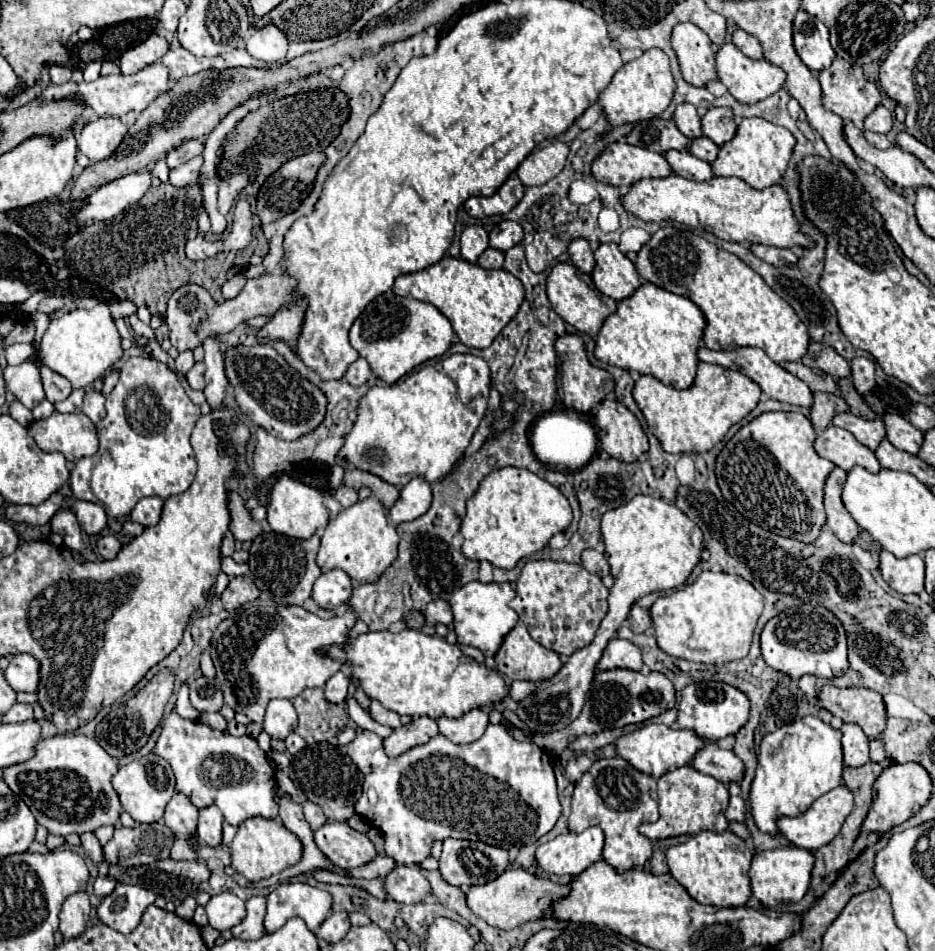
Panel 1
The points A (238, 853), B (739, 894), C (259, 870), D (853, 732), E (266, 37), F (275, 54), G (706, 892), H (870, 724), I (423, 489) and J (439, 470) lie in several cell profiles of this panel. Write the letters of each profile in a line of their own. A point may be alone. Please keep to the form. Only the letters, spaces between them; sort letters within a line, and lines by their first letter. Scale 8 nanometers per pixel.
A C
B G
D
E F
H
I
J

